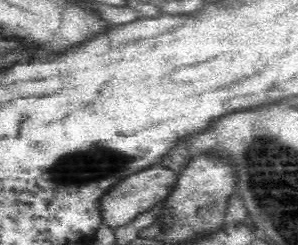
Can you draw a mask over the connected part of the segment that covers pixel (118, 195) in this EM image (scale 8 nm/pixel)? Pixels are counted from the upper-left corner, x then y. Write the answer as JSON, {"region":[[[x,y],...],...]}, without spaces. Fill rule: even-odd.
{"region":[[[159,164],[124,177],[119,184],[109,188],[100,201],[102,223],[113,229],[129,225],[137,215],[159,205],[161,200],[171,195],[177,176],[179,174],[171,167]]]}

